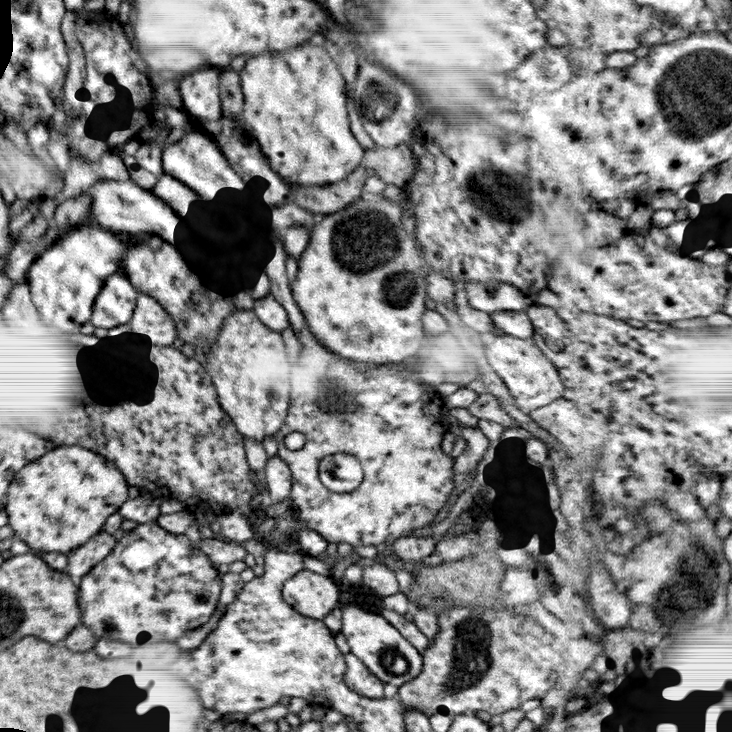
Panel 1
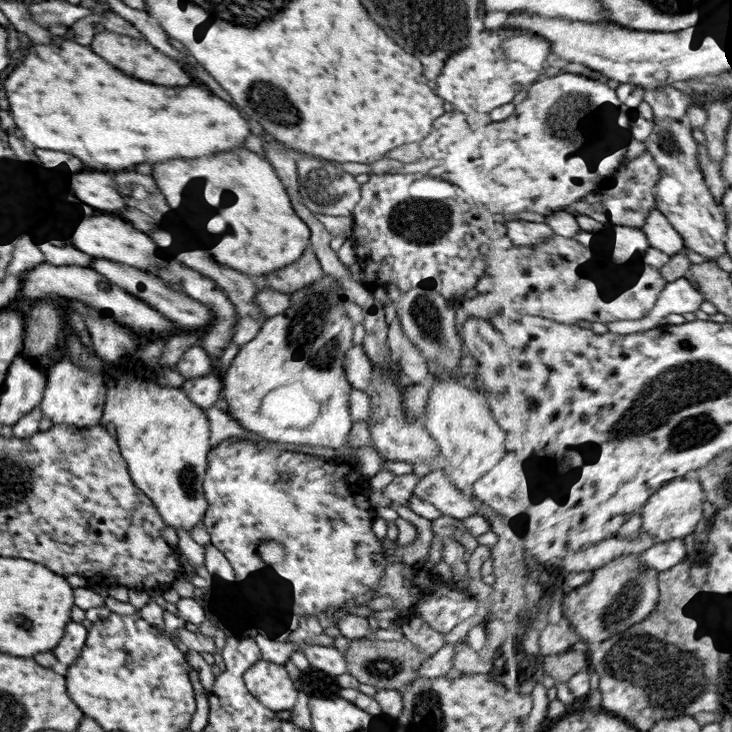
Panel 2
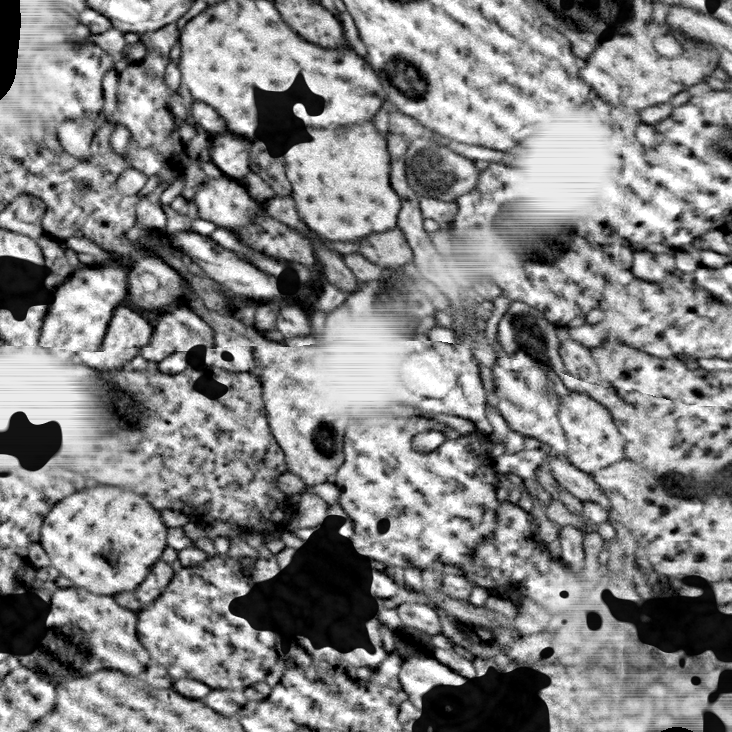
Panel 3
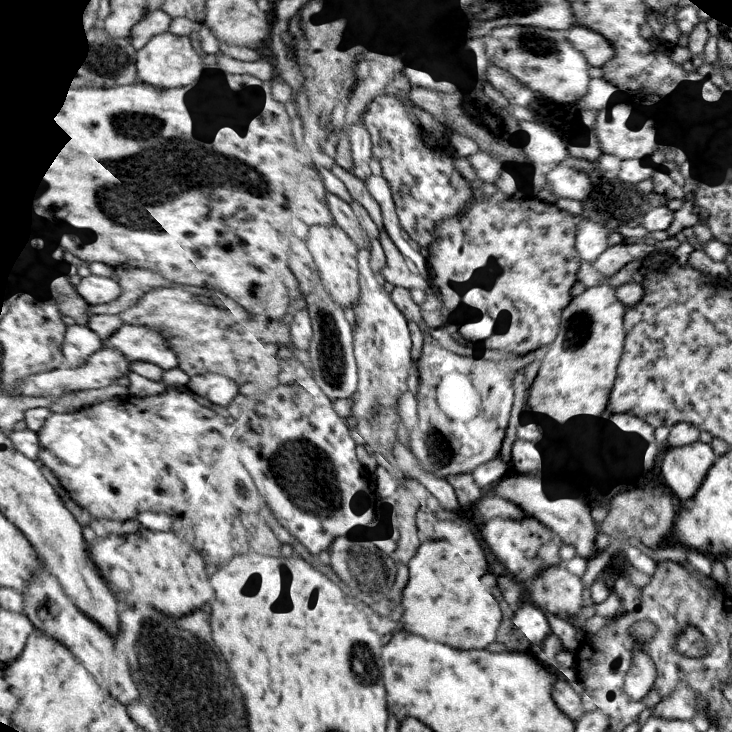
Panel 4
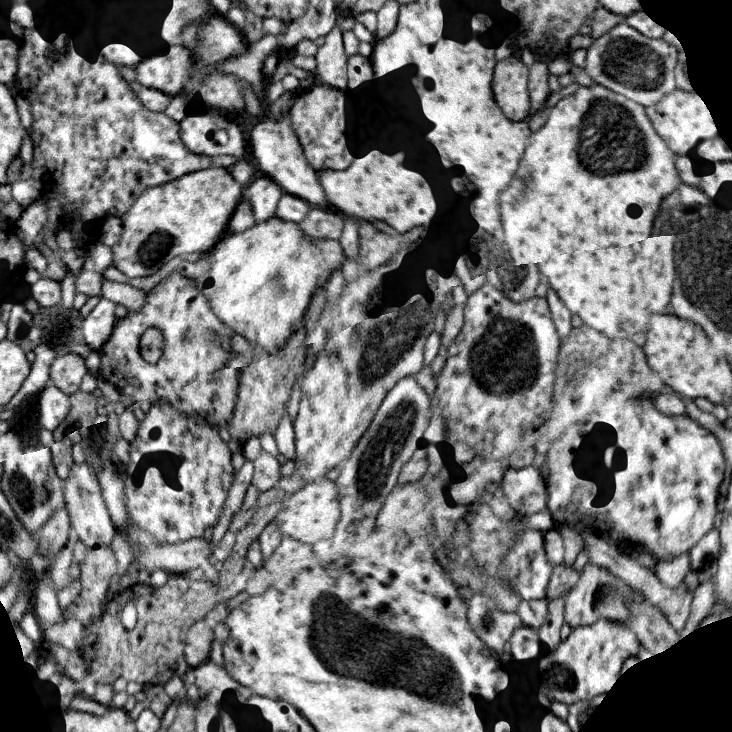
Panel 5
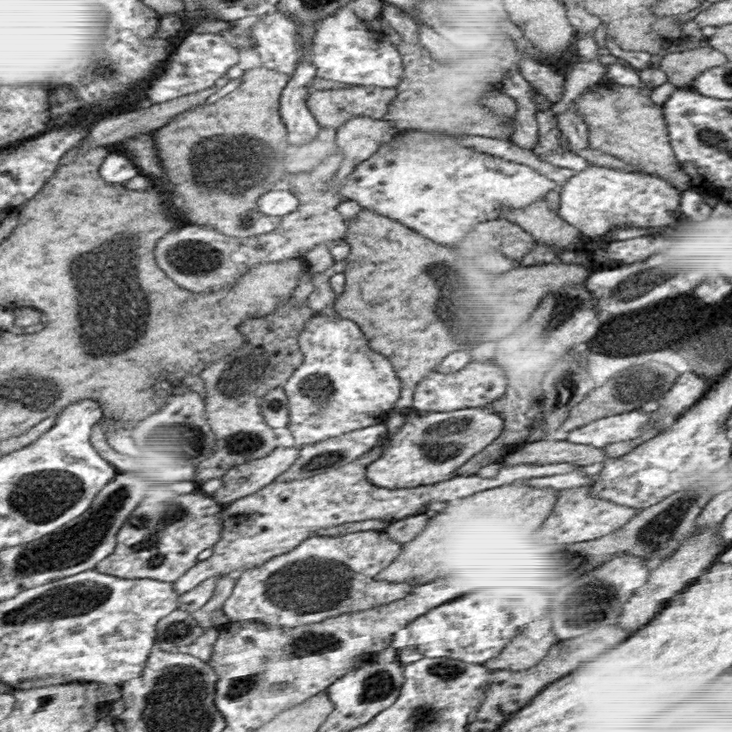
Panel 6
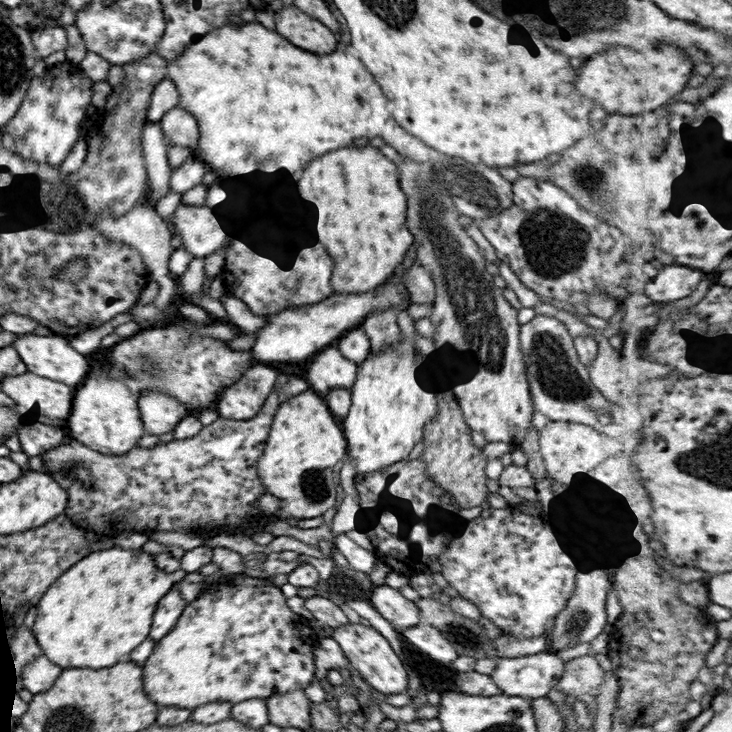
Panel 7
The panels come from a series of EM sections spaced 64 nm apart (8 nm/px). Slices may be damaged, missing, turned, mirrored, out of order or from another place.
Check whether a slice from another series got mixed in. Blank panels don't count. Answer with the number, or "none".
6

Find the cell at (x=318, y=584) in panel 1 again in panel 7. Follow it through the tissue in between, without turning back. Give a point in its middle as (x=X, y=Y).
(x=369, y=652)

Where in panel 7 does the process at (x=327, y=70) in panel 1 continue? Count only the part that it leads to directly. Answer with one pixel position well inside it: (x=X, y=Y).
(x=355, y=201)

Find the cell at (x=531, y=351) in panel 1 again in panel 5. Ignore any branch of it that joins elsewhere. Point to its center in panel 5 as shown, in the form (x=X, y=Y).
(x=309, y=516)

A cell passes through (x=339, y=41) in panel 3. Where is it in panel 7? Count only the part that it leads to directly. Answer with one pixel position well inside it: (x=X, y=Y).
(x=302, y=31)

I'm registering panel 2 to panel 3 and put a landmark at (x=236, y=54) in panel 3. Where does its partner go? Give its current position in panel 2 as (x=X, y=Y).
(x=63, y=103)

